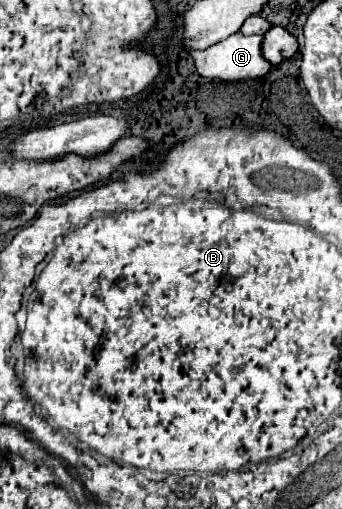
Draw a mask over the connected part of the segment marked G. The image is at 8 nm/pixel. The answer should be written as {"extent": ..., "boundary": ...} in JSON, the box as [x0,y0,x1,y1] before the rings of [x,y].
{"extent":[192,32,270,82],"boundary":[[[234,32],[232,36],[212,44],[206,50],[194,50],[192,54],[196,72],[202,78],[210,80],[222,80],[222,82],[238,82],[238,80],[250,80],[260,78],[270,70],[270,62],[262,56],[262,36],[244,36],[242,32]]]}

